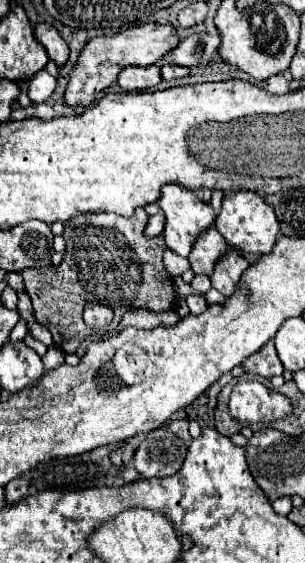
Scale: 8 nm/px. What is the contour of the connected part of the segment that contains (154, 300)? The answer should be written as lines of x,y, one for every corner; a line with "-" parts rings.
136,208
130,218
110,212
78,214
64,224
66,254
62,264
58,268
26,268
22,272
36,322
52,332
54,344
64,352
74,354
84,338
96,334
82,320
86,302
96,300
110,306
116,320
120,320
126,310
138,306
146,306
154,312
174,308
176,290
172,276
162,264
166,244
162,236
152,240
144,236
146,222
148,214
144,208

